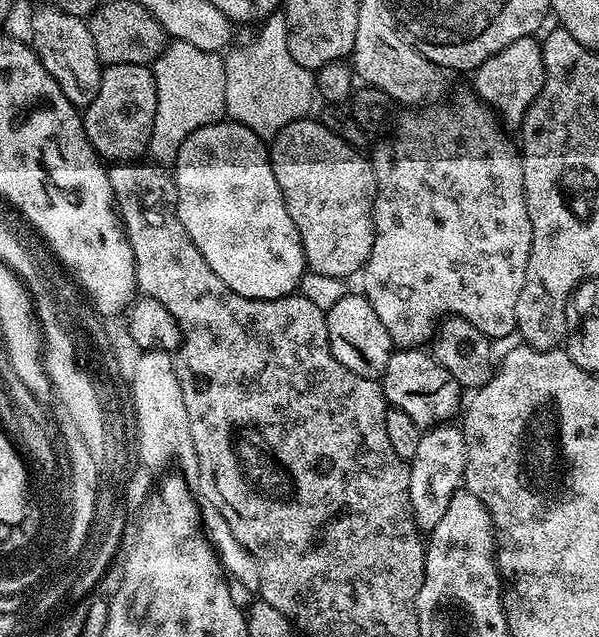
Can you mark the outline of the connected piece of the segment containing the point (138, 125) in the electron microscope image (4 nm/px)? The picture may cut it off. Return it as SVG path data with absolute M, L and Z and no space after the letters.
M144 64L112 65L103 71L100 90L96 90L96 98L92 98L84 110L82 125L88 142L99 157L110 162L134 162L150 147L155 118L156 82L153 71Z

